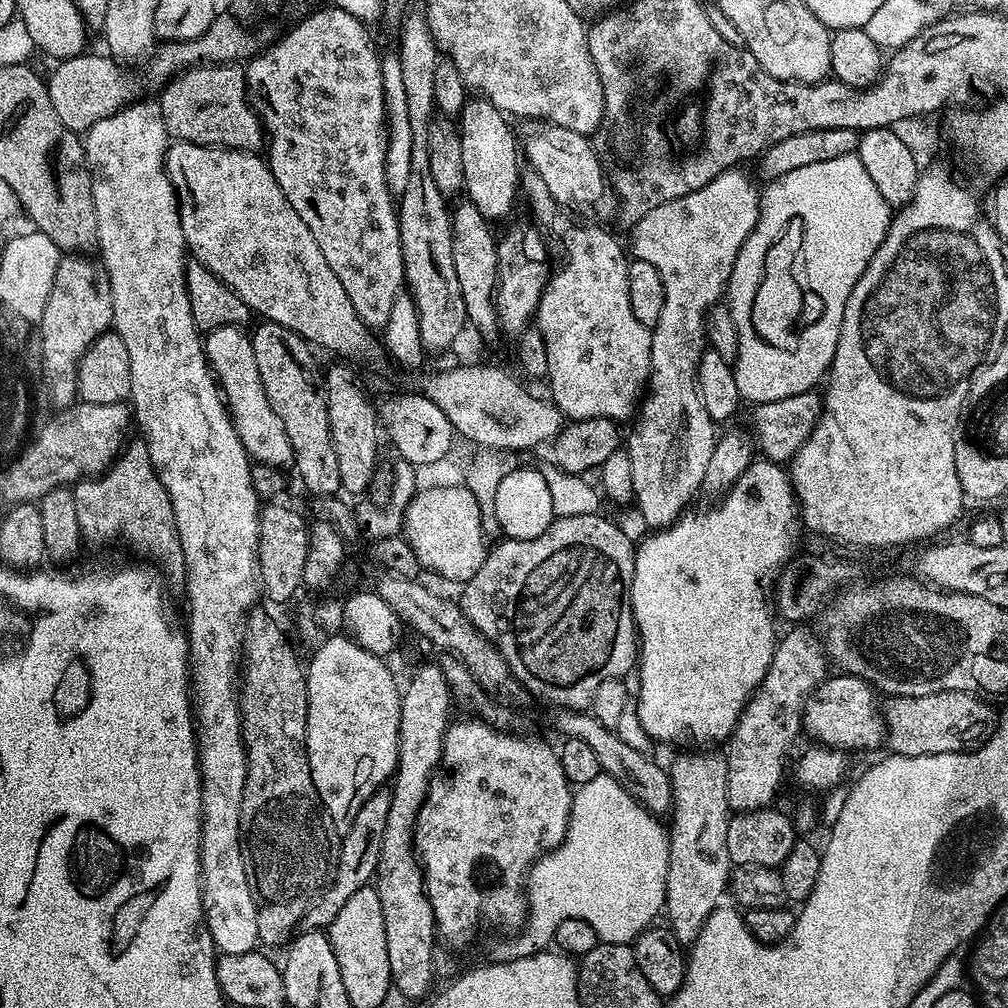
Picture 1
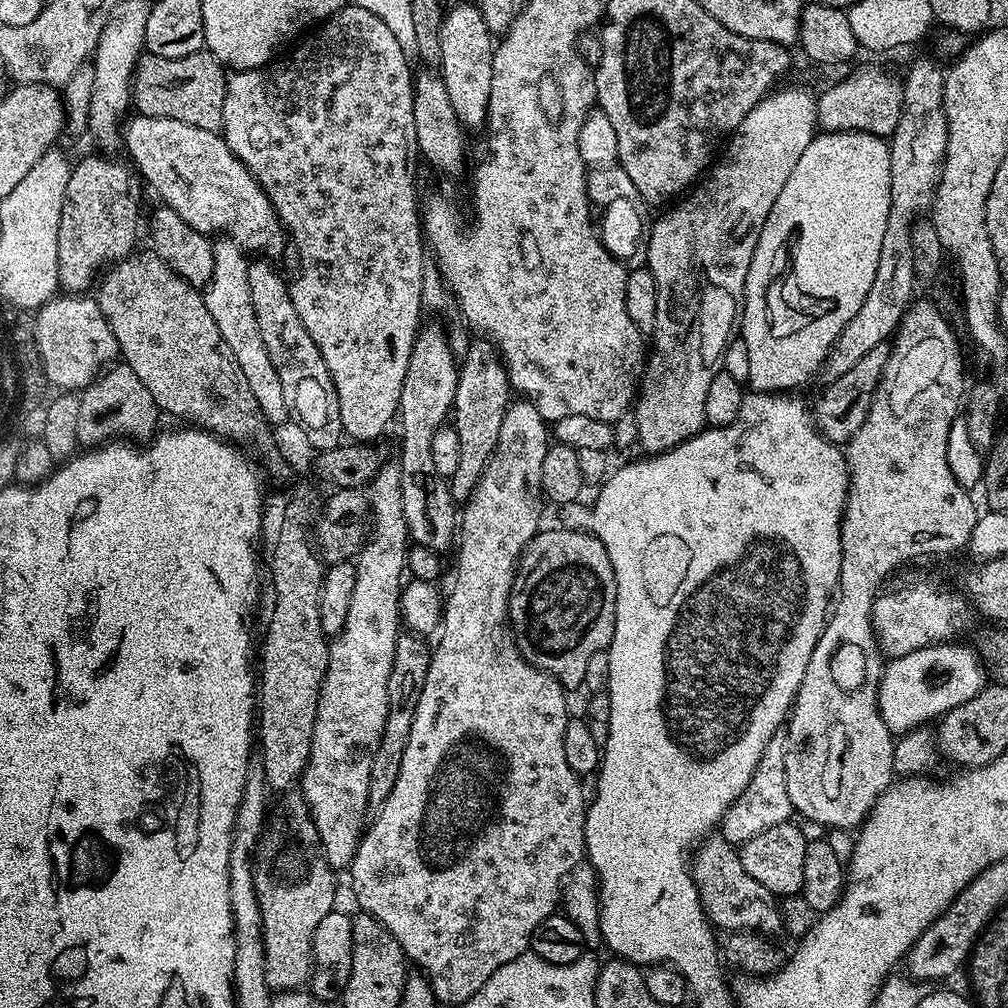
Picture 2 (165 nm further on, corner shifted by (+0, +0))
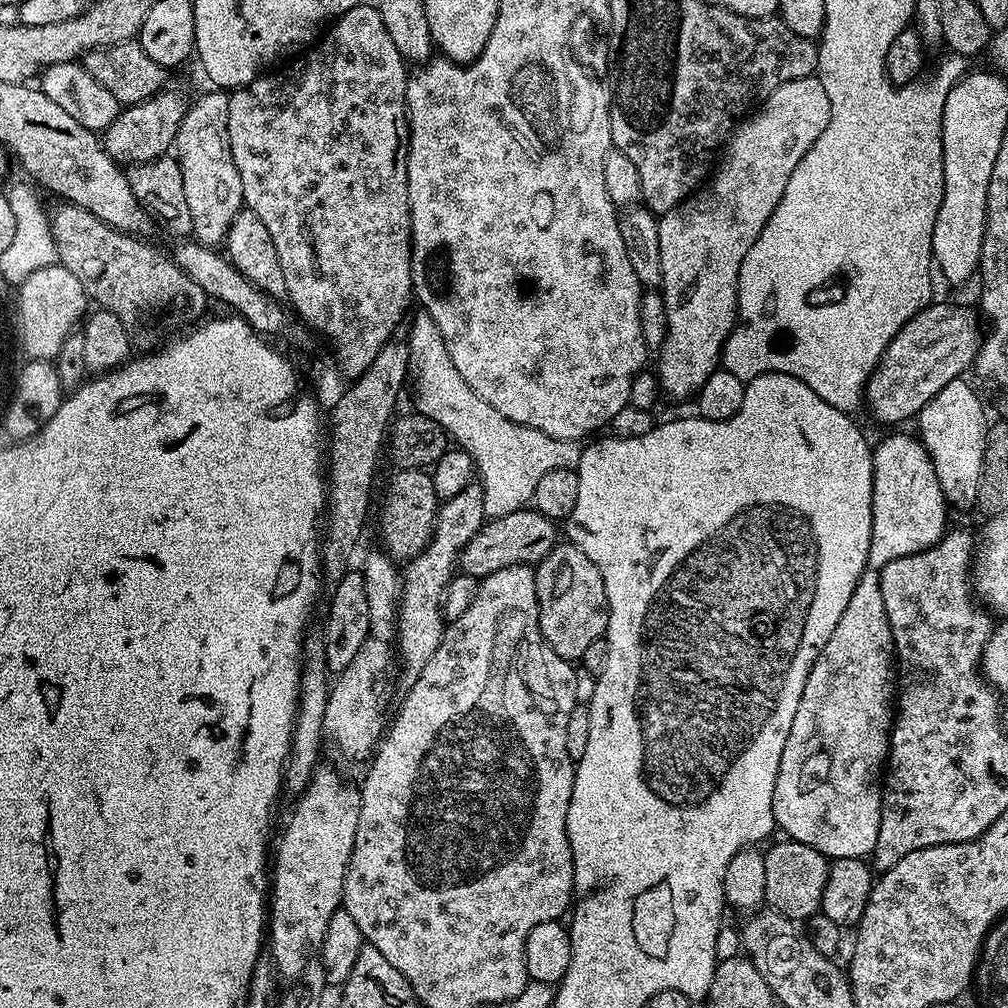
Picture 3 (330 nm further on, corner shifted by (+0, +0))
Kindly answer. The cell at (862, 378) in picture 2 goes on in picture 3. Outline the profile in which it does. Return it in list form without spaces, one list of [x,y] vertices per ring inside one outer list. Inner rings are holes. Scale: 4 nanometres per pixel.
[[[933,302],[898,330],[864,386],[866,408],[878,423],[911,421],[944,386],[973,367],[982,339],[982,320],[972,308]]]

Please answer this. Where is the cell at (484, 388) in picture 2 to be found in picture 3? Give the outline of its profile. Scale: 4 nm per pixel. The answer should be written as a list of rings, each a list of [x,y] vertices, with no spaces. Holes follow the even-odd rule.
[[[473,482],[441,503],[440,509],[436,511],[436,525],[430,542],[413,560],[403,565],[394,645],[398,653],[398,680],[400,676],[401,689],[412,688],[414,682],[418,682],[418,674],[426,670],[426,662],[434,658],[434,650],[438,650],[446,627],[442,607],[444,591],[457,571],[460,551],[485,523],[483,490],[479,483]]]

